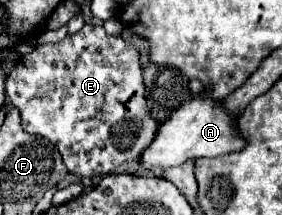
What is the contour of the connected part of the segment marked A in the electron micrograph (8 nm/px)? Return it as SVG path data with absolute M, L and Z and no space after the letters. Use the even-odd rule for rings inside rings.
M203 93L201 97L193 97L191 101L187 101L187 105L181 105L173 113L173 117L169 117L161 125L157 137L141 155L141 163L145 169L163 169L163 167L181 165L187 159L217 157L223 153L239 151L239 149L243 149L245 141L235 133L235 127L233 127L235 121L237 121L237 117L225 113L221 109L219 101L211 99L207 93Z

